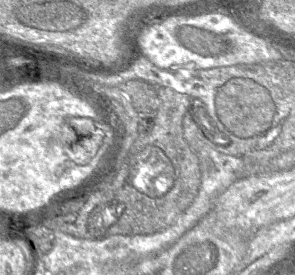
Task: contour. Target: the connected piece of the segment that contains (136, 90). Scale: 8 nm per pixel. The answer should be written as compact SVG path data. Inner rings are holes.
M130 80L119 86L112 87L118 87L121 91L127 94L132 102L133 107L139 113L140 121L138 125L138 134L146 135L149 133L154 125L154 119L159 108L157 87L142 80Z

